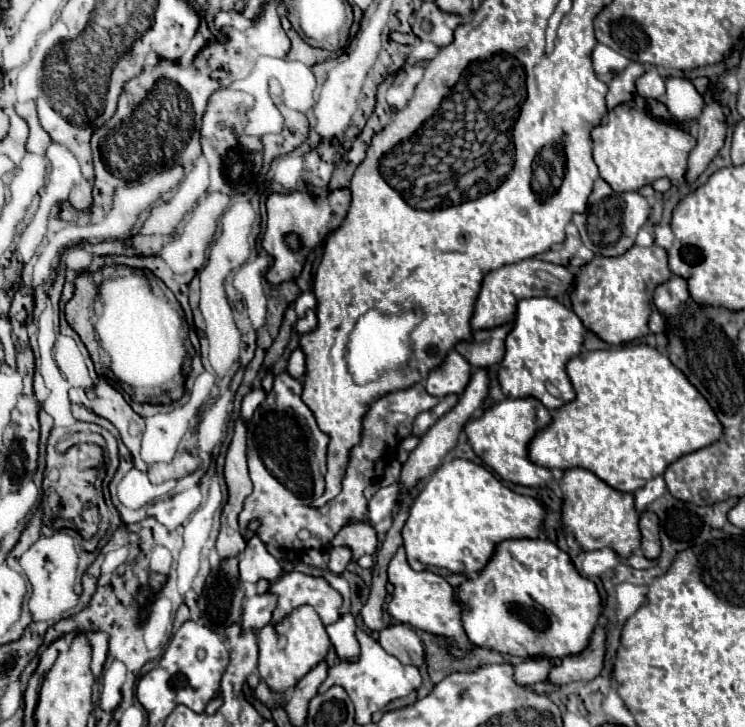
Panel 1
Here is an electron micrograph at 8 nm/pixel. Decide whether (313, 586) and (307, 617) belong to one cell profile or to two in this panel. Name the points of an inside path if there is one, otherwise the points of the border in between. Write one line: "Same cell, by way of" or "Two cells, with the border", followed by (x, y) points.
Two cells, with the border (271, 622), (273, 624), (279, 623), (290, 611), (297, 609), (300, 605), (308, 604), (316, 610), (325, 626)

